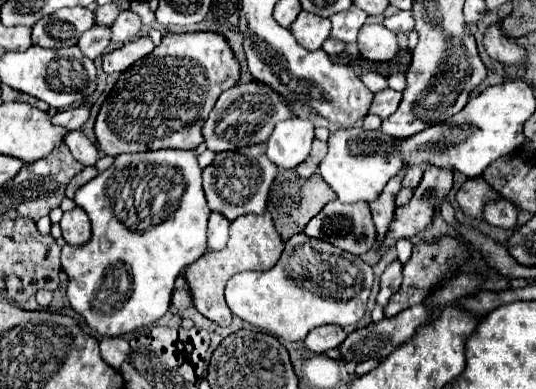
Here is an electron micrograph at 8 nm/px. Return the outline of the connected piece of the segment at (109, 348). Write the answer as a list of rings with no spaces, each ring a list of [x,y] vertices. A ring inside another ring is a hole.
[[[110,337],[110,339],[102,339],[100,341],[100,351],[102,351],[102,359],[112,365],[114,369],[120,369],[122,361],[126,359],[130,347],[128,341],[122,337]]]

